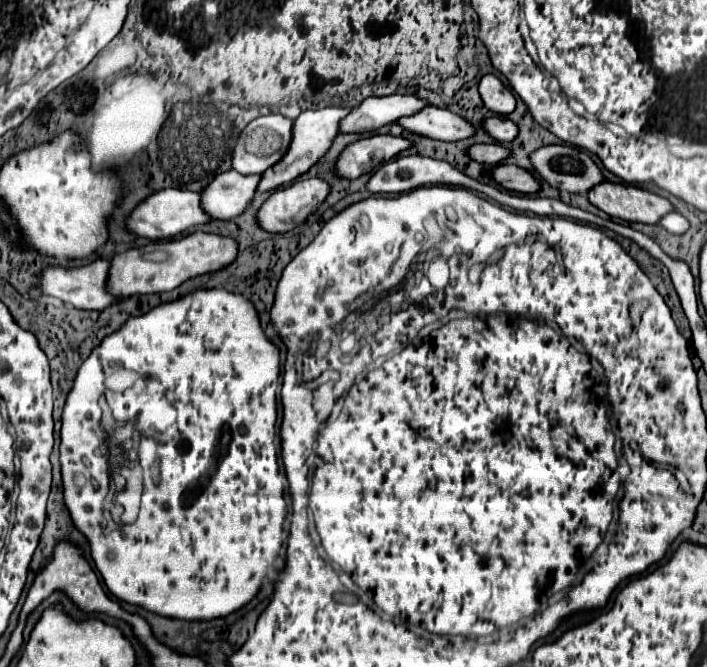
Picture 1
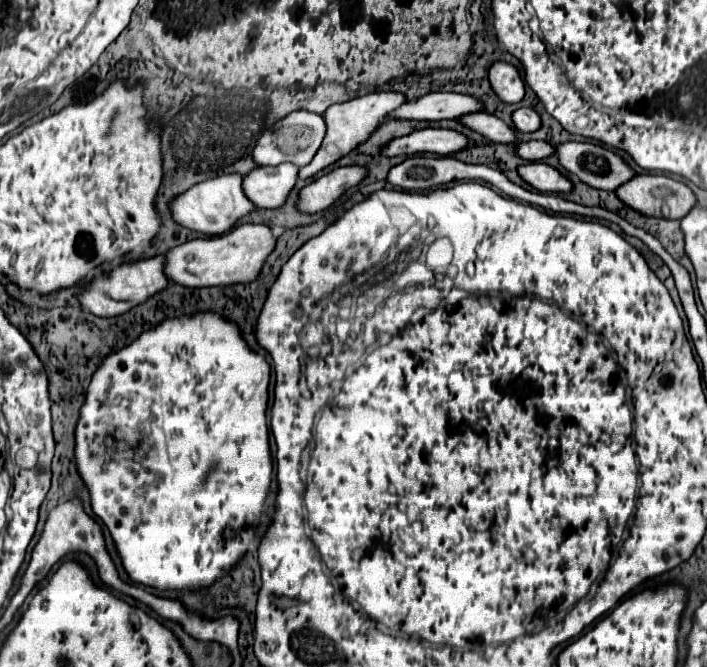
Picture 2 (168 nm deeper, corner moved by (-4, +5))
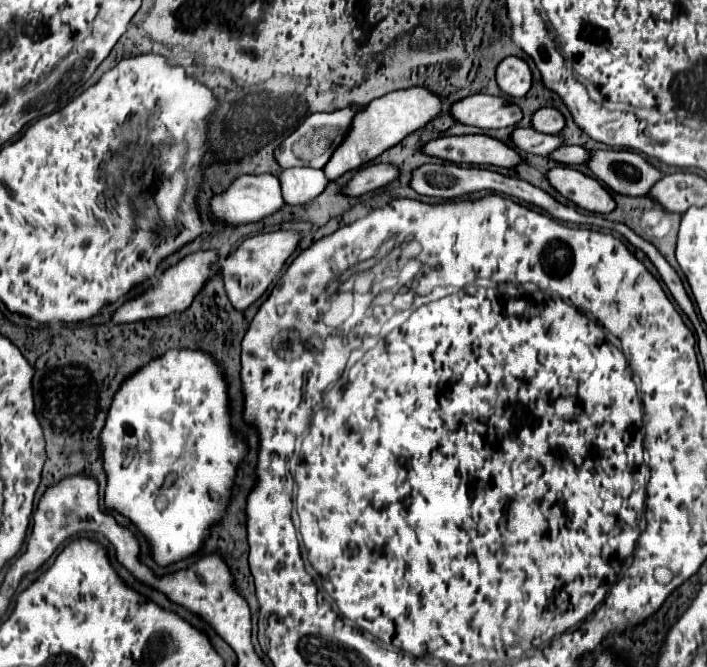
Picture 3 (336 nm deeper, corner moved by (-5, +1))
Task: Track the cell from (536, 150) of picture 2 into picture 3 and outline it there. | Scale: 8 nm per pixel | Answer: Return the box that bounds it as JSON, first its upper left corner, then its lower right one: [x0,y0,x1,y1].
[549,146,587,166]

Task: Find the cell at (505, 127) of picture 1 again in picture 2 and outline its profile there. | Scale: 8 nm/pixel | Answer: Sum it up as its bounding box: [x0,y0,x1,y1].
[512,108,542,132]

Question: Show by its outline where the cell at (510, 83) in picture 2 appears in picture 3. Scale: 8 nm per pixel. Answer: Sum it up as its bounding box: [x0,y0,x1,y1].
[497,56,531,98]

